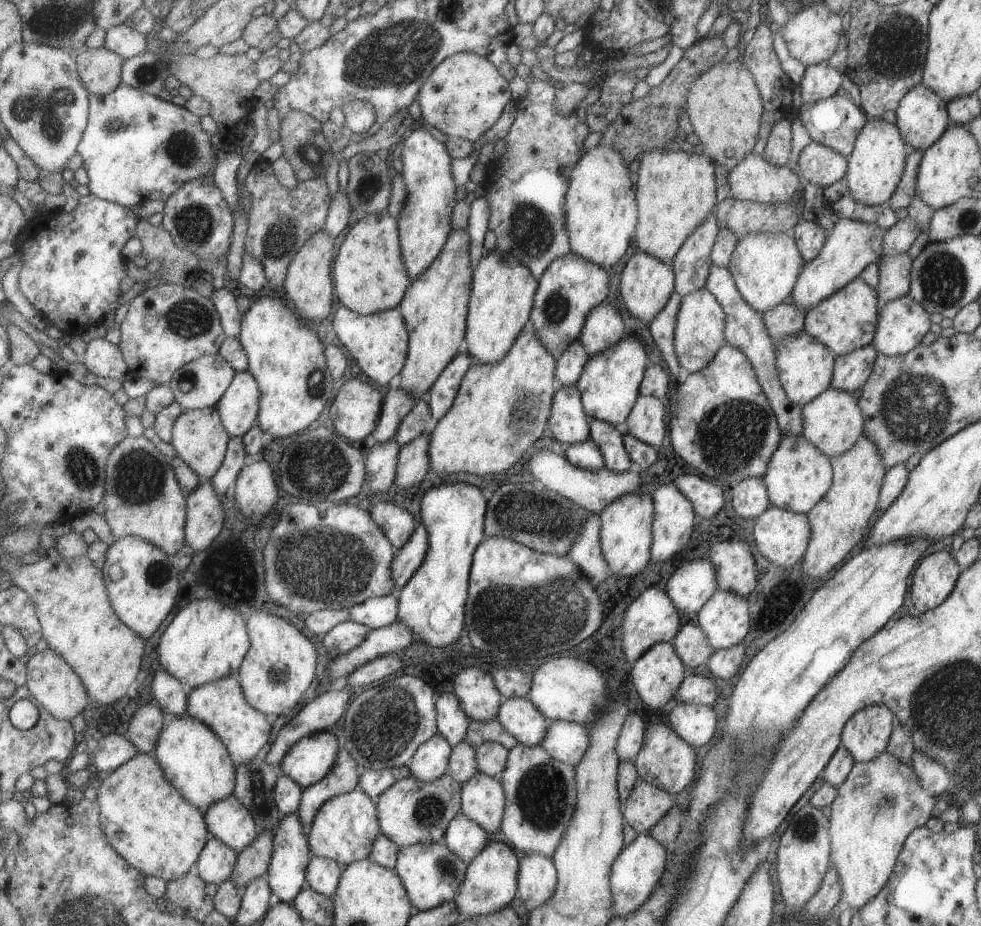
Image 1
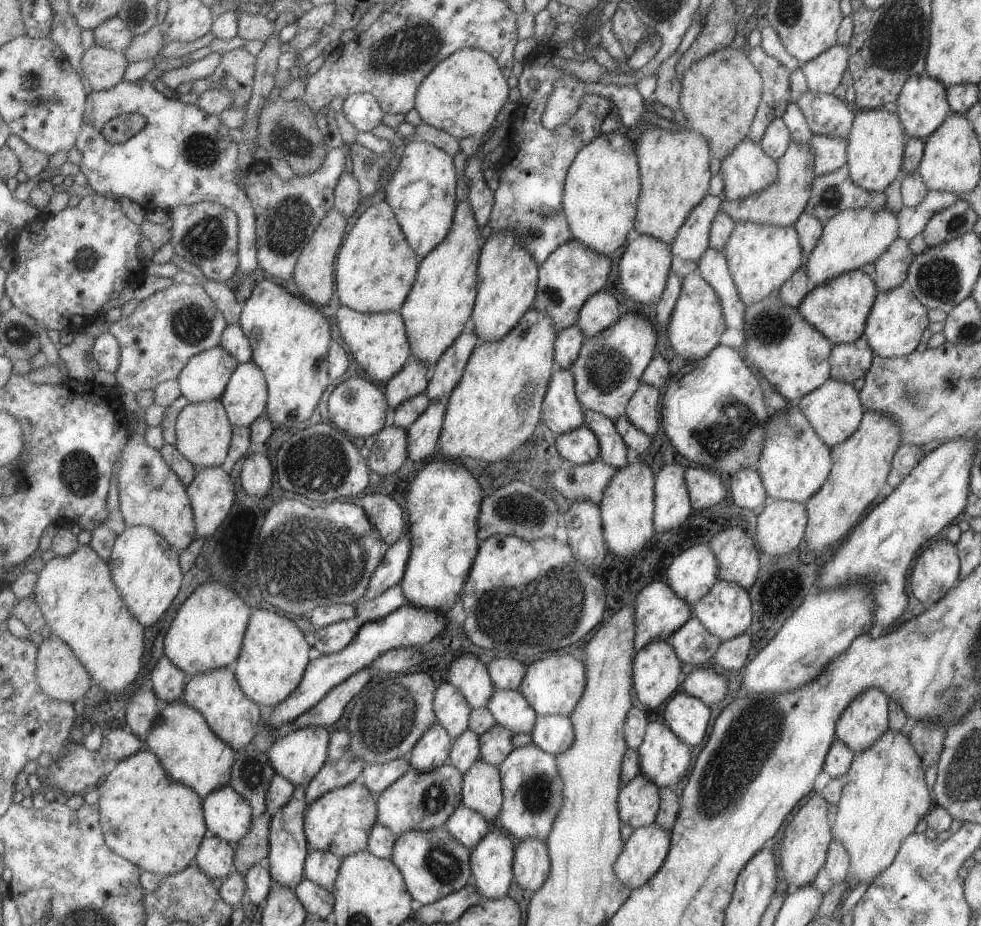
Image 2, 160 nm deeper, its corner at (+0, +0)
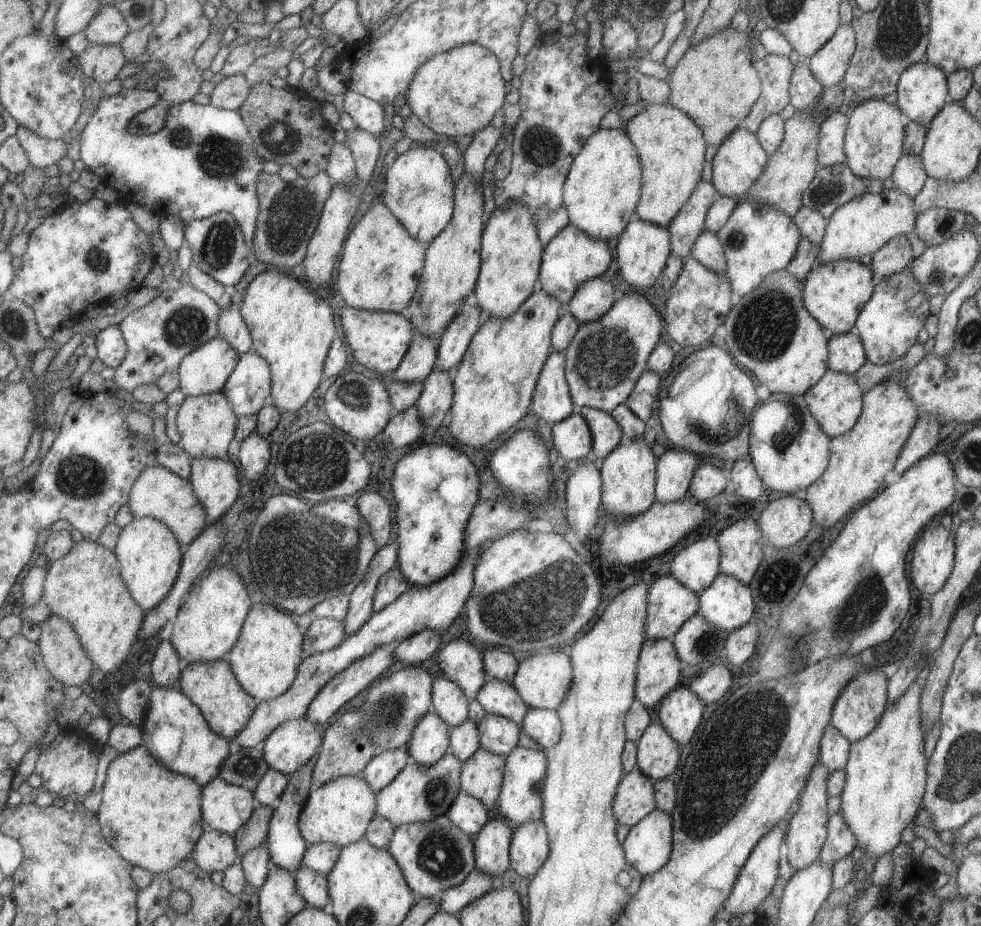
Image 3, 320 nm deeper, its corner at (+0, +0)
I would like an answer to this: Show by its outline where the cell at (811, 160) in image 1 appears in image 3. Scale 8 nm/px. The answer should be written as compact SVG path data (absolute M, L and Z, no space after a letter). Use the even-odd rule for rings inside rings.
M842 110L828 114L821 121L818 130L818 147L816 152L819 166L826 167L846 162L844 132L847 123L847 117L843 115Z

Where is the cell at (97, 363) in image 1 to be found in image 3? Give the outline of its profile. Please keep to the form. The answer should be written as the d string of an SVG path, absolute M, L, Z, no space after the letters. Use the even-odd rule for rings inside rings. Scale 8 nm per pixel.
M118 325L106 327L94 339L96 357L104 366L116 369L126 355L126 342Z

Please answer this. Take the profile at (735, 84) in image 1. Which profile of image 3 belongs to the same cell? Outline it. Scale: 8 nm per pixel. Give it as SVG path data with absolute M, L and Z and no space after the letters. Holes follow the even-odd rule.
M731 27L719 29L701 42L690 44L670 70L667 80L670 90L668 102L684 112L700 128L707 144L718 147L730 132L741 126L742 120L749 114L751 105L759 98L761 83L753 66L753 42L754 34L748 31L738 32Z

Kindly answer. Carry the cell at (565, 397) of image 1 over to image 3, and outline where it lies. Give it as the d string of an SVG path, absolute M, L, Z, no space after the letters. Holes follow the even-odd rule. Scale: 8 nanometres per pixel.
M551 348L537 377L531 397L531 410L539 418L552 424L573 414L575 407L564 377L564 364L564 351Z

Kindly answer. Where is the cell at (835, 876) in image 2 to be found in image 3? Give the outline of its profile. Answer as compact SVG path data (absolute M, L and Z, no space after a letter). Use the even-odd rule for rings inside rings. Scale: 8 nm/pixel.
M840 810L828 816L825 828L826 839L821 845L817 859L827 866L832 866L837 859L849 855L856 846L856 840Z

